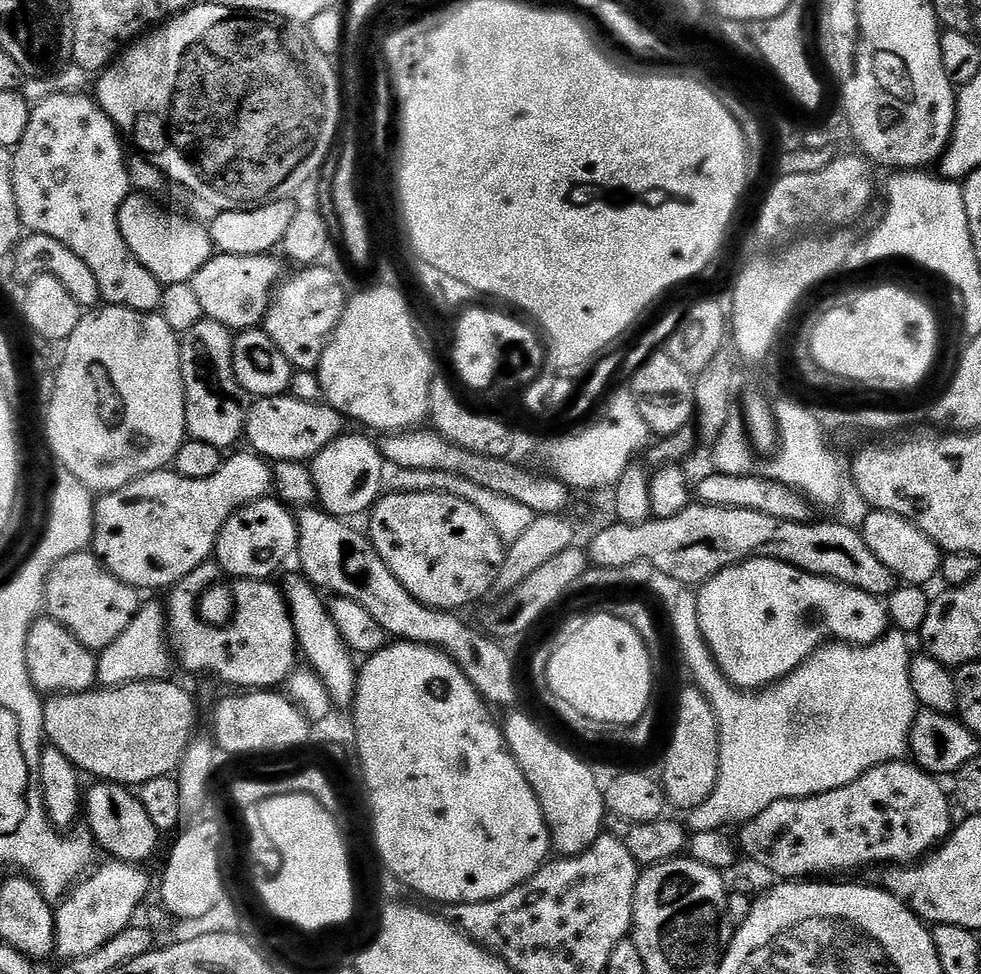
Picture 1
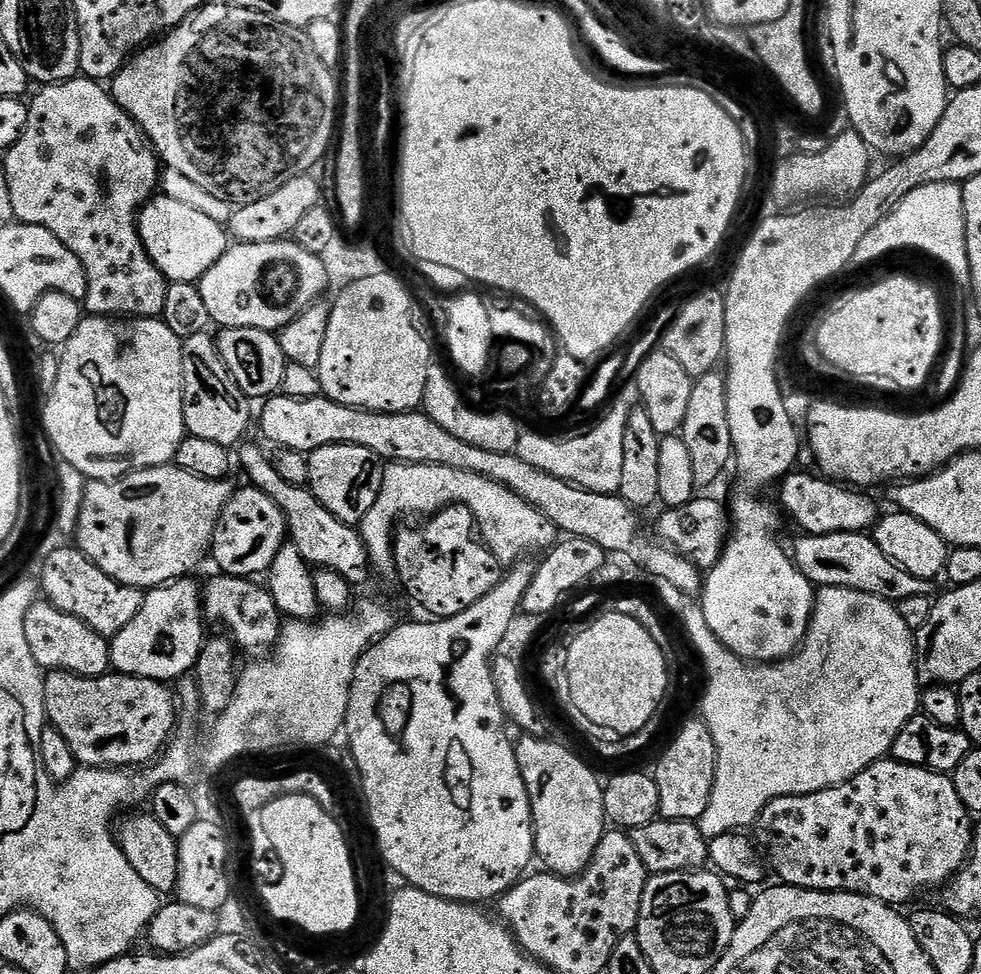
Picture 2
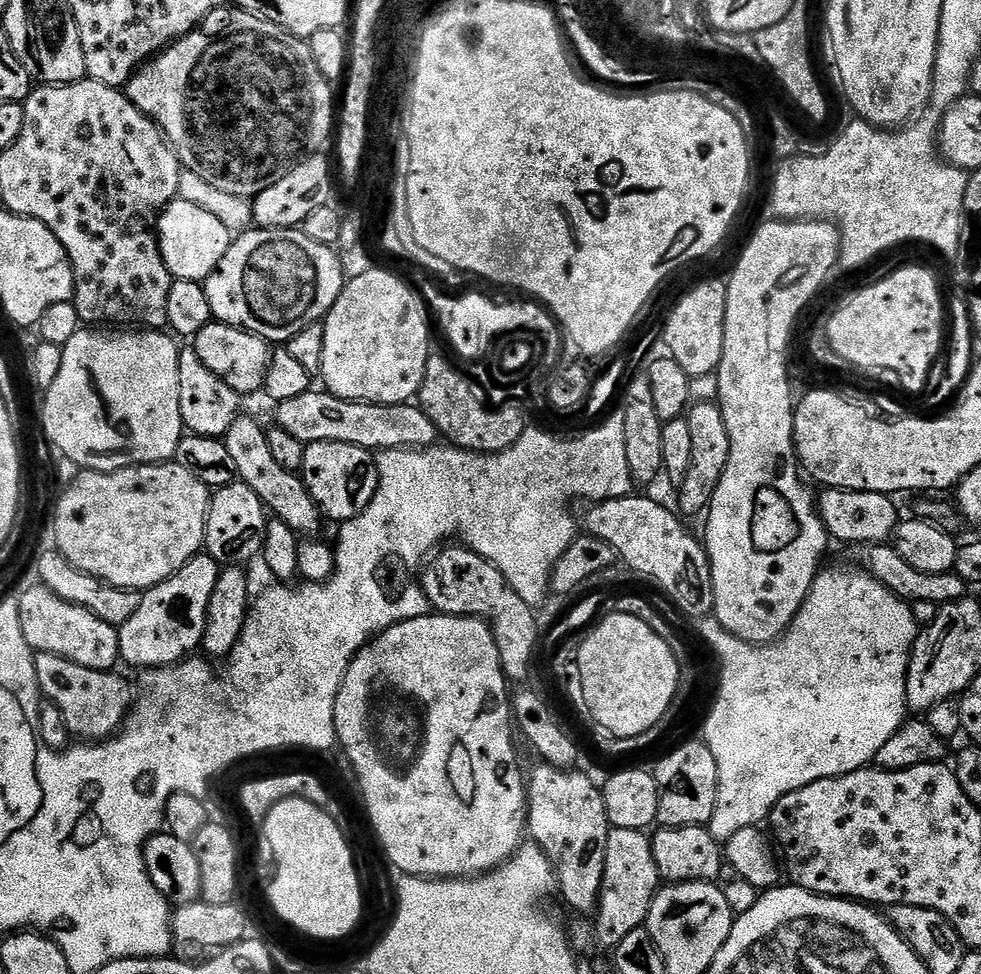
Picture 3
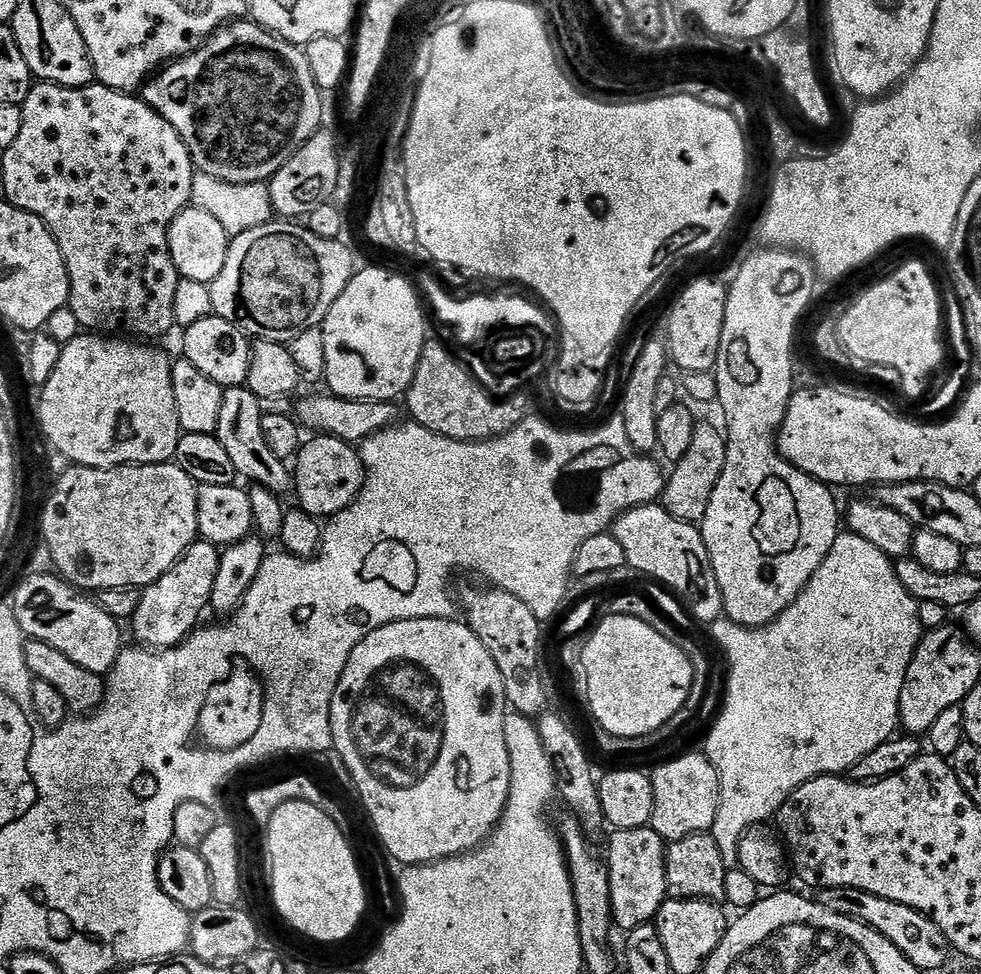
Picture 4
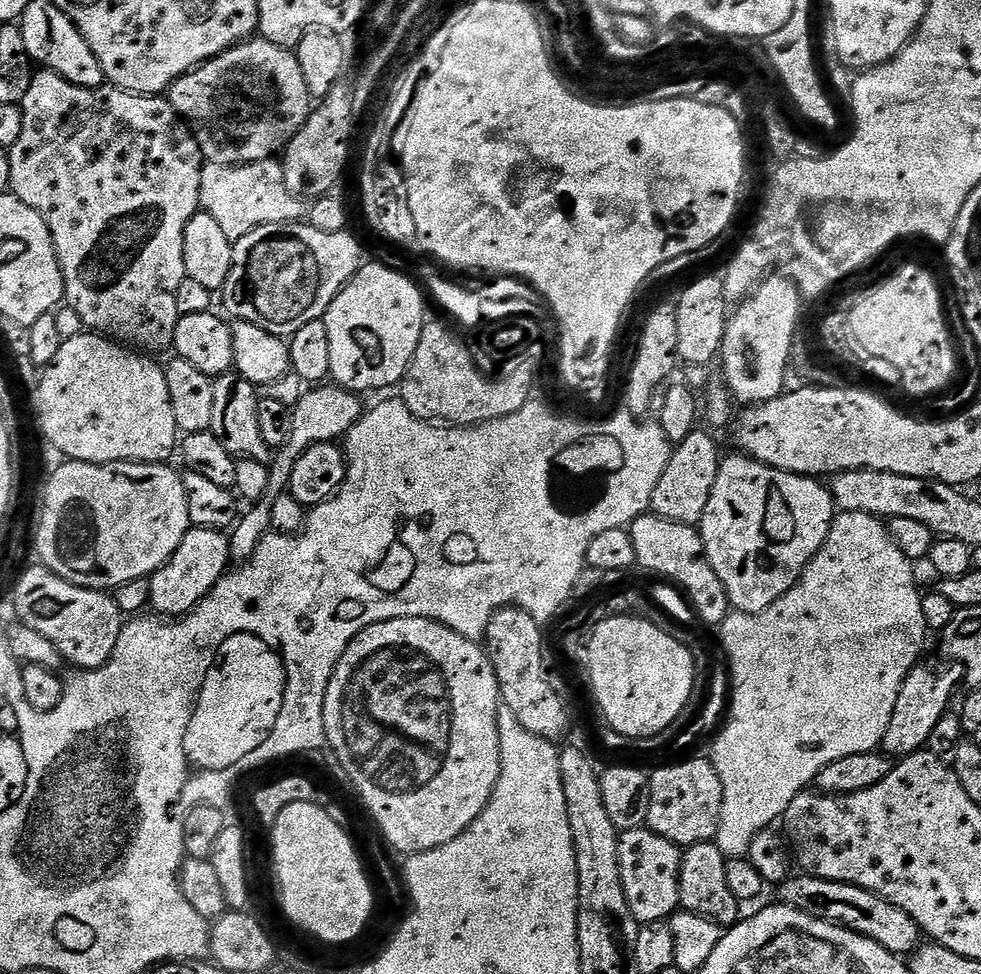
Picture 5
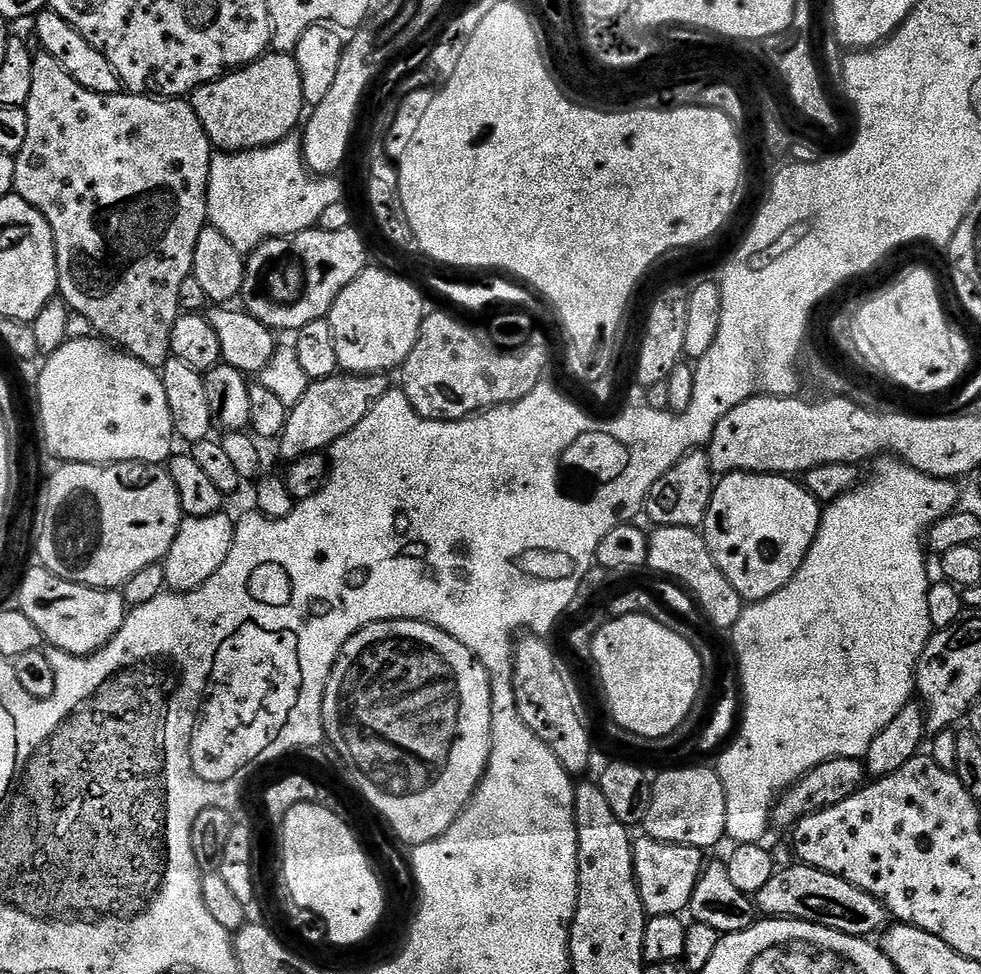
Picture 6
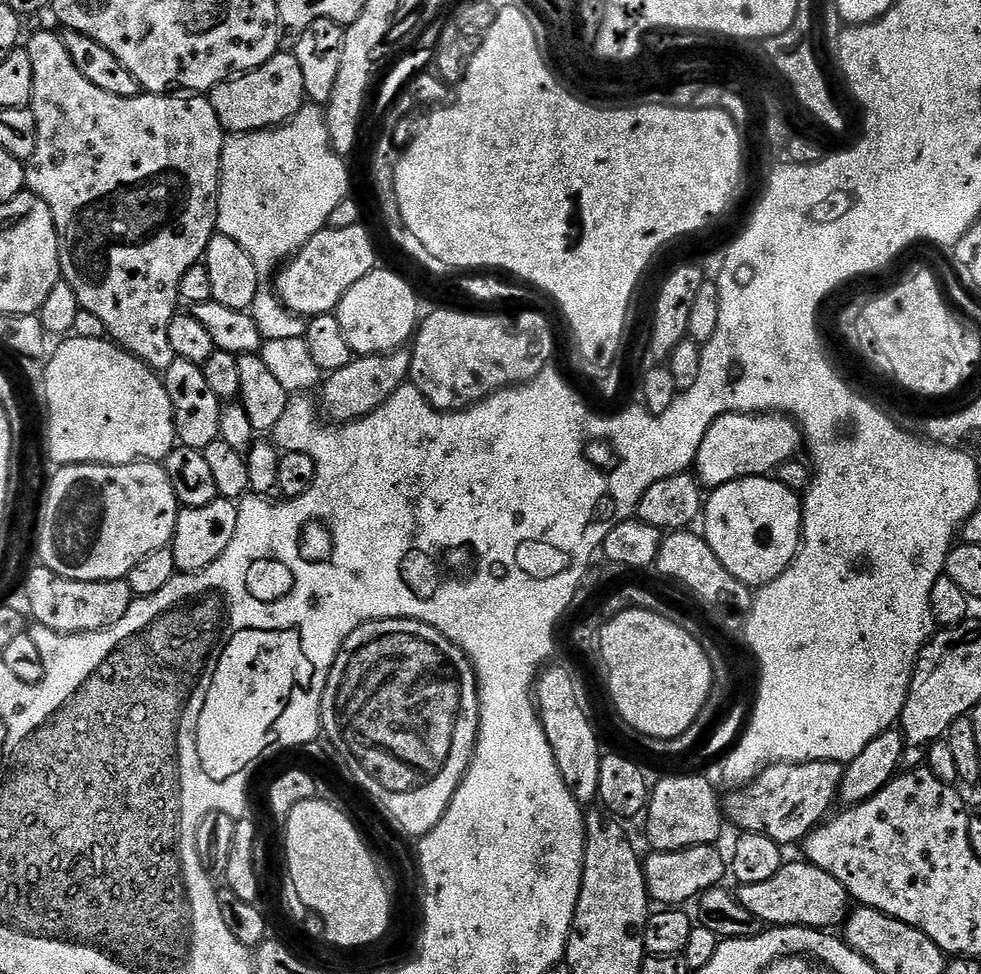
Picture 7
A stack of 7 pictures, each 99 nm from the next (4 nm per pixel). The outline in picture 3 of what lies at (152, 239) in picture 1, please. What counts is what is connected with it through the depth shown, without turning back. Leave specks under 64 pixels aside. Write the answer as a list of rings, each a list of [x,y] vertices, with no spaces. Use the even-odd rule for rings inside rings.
[[[179,198],[167,204],[161,212],[155,233],[160,238],[160,253],[169,274],[177,280],[201,282],[208,279],[218,262],[222,262],[234,239],[234,233],[222,226],[219,218],[214,218],[214,214],[202,210],[202,206],[194,206],[194,202],[186,202]]]

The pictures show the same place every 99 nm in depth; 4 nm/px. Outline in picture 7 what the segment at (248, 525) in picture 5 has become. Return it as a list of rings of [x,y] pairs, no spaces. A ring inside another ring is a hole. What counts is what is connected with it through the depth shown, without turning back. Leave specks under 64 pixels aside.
[[[396,349],[385,356],[353,357],[346,366],[329,373],[322,389],[323,413],[335,423],[348,423],[368,416],[382,405],[411,377],[412,354],[409,349]]]

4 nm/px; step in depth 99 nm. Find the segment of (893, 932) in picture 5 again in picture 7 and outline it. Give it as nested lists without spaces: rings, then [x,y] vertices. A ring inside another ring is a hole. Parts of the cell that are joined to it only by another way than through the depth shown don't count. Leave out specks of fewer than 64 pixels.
[[[786,862],[766,882],[750,882],[741,884],[735,889],[734,895],[754,918],[758,918],[766,926],[781,928],[782,926],[806,926],[832,930],[843,925],[850,911],[848,891],[826,870],[818,870],[818,866],[807,862],[792,864]]]

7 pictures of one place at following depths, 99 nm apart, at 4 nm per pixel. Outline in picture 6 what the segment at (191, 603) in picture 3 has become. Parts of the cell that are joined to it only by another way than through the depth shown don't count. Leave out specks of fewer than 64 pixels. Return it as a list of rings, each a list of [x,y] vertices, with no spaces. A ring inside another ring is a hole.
[[[221,510],[209,516],[184,516],[178,526],[178,534],[174,534],[174,542],[162,561],[166,574],[166,585],[174,592],[189,592],[206,578],[218,574],[222,562],[226,562],[230,554],[230,546],[234,546],[236,520]]]

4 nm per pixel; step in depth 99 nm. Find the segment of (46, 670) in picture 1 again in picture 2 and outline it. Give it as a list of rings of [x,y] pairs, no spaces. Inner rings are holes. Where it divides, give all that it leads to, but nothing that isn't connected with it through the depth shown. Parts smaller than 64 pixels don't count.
[[[37,598],[26,610],[26,643],[30,645],[30,654],[38,662],[41,670],[69,672],[79,676],[107,676],[112,668],[112,650],[109,641],[102,634],[90,630],[86,622],[74,618],[55,608],[43,598]]]

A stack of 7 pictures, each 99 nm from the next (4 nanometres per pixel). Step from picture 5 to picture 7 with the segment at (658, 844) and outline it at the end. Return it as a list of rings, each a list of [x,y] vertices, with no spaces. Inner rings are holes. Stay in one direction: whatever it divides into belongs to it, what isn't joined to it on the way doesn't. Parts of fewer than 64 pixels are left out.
[[[703,844],[702,846],[690,846],[682,850],[674,850],[673,852],[657,852],[649,851],[649,856],[643,857],[644,877],[646,878],[646,890],[648,891],[648,899],[656,906],[684,906],[689,902],[695,901],[706,890],[711,888],[719,888],[726,880],[726,856],[719,852],[719,847]]]

